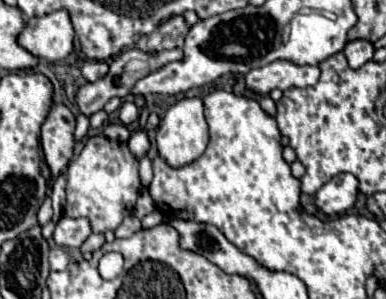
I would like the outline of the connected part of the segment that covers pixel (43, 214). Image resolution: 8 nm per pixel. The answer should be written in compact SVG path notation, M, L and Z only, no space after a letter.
M48 192L46 200L42 202L42 206L40 206L40 210L38 210L38 222L44 226L50 218L52 218L52 196L50 196L50 192Z

